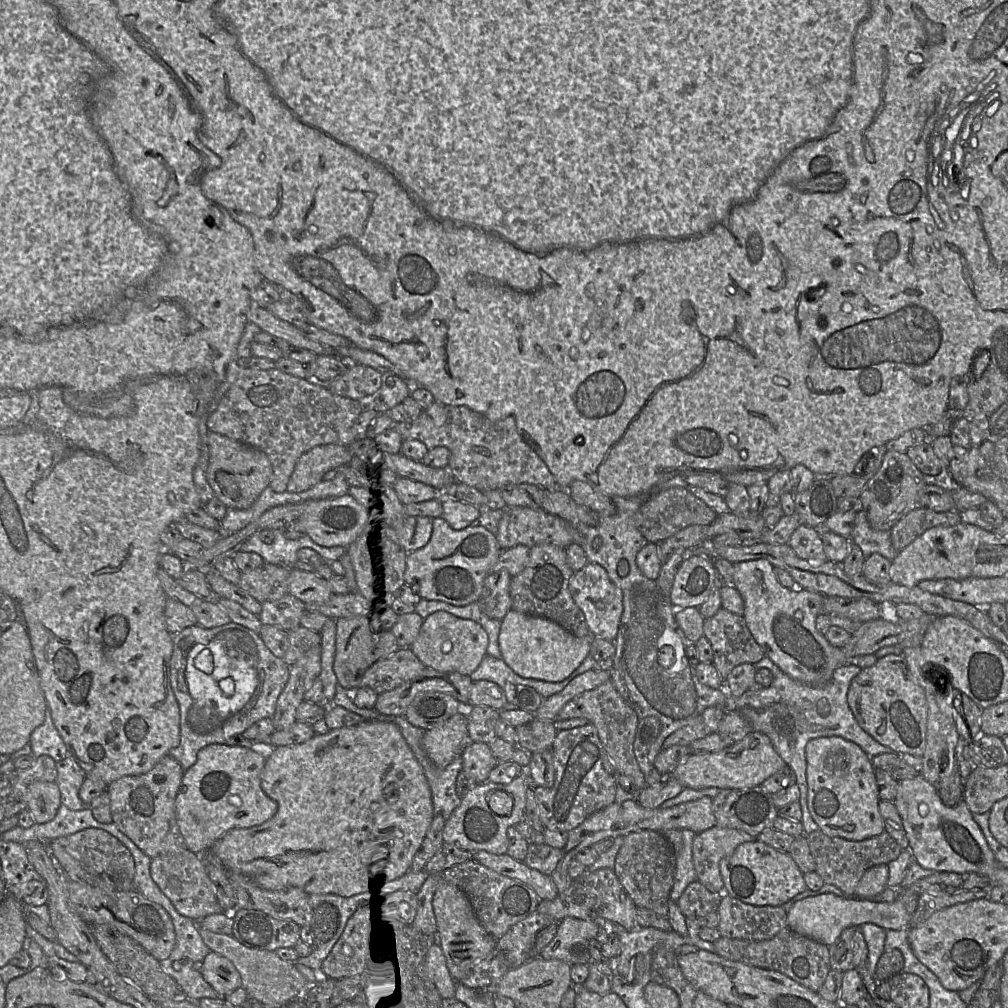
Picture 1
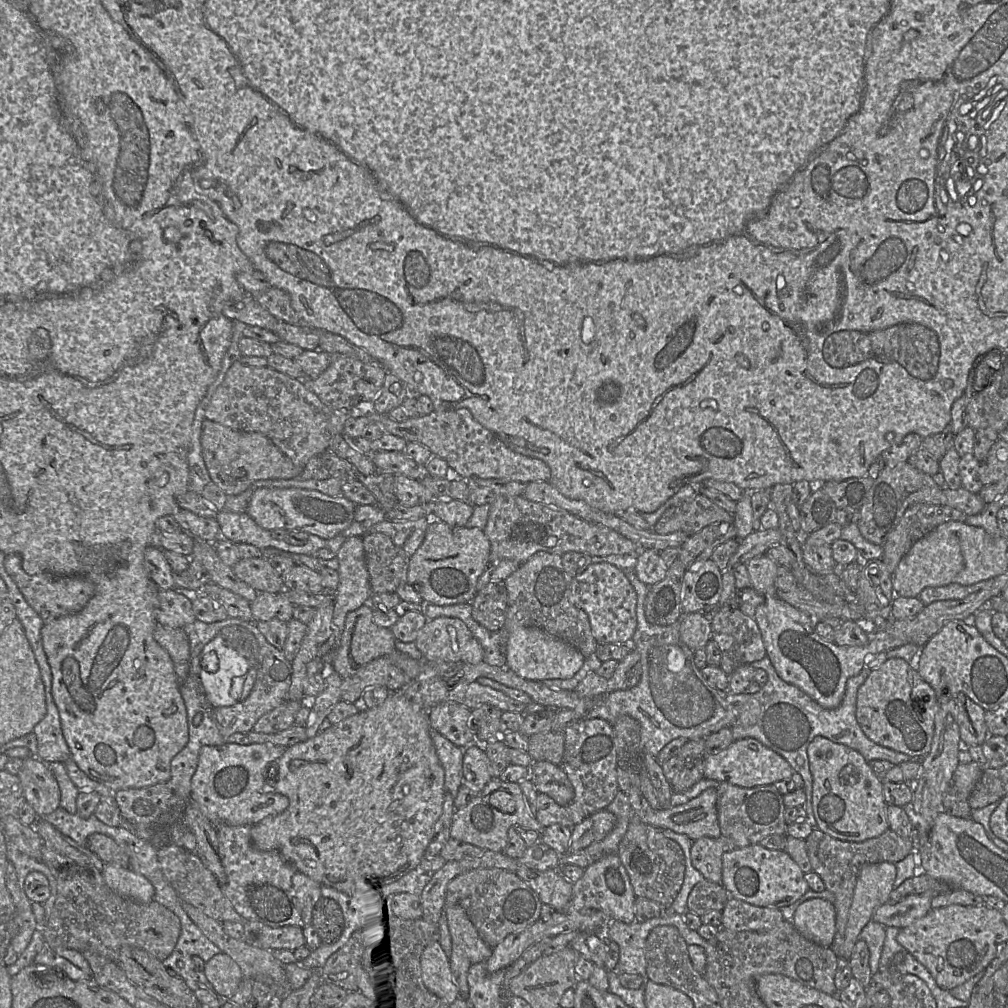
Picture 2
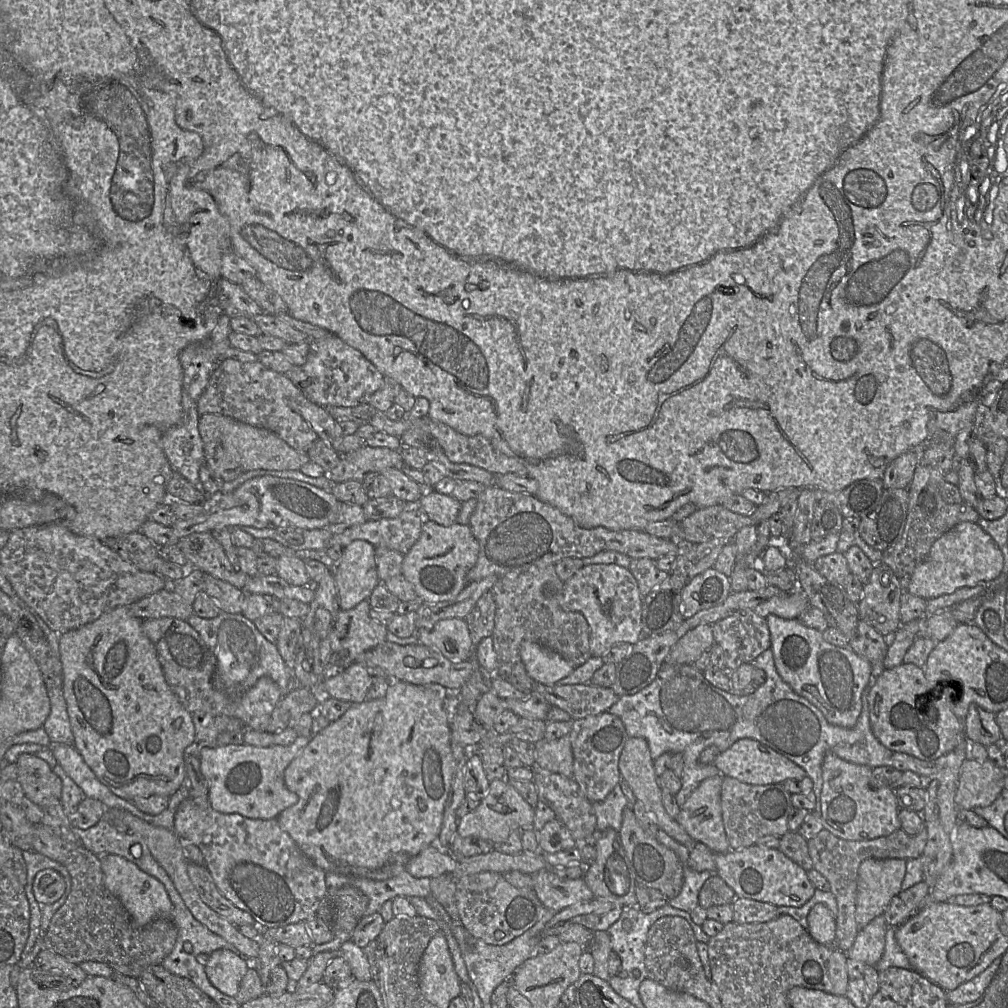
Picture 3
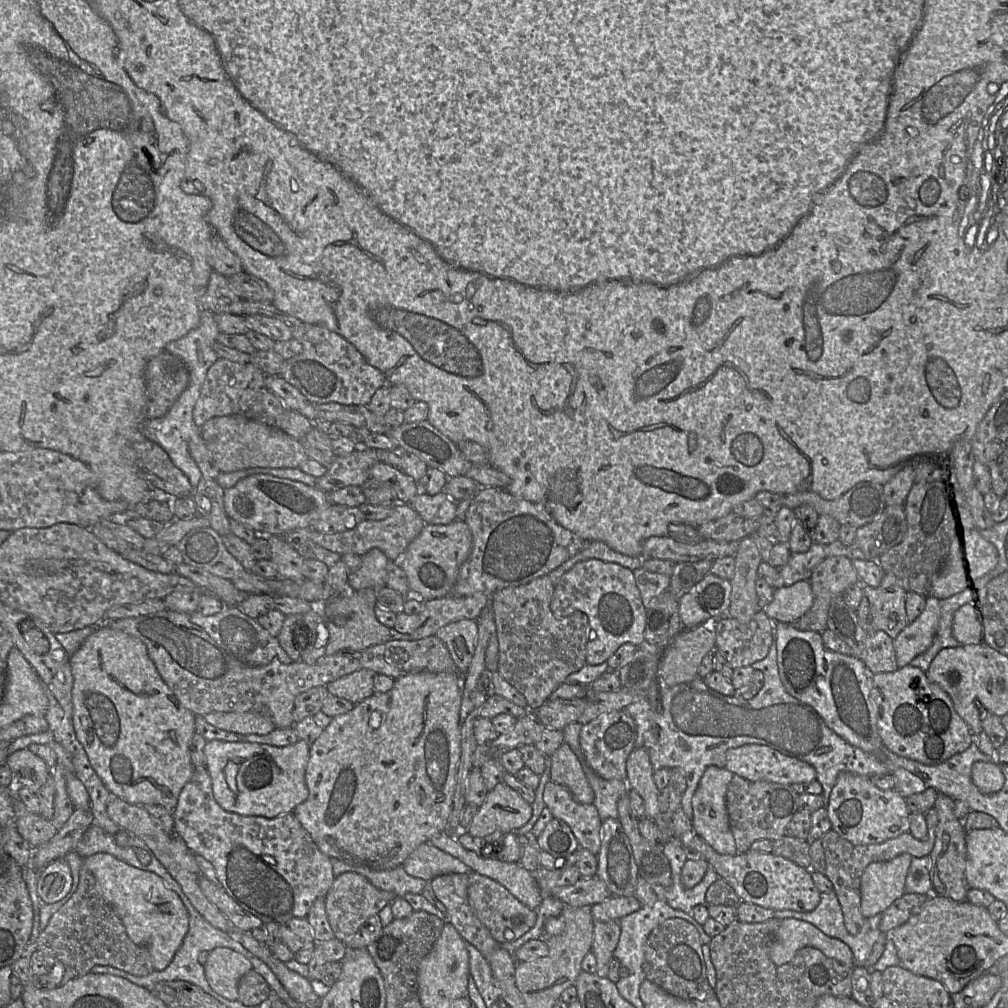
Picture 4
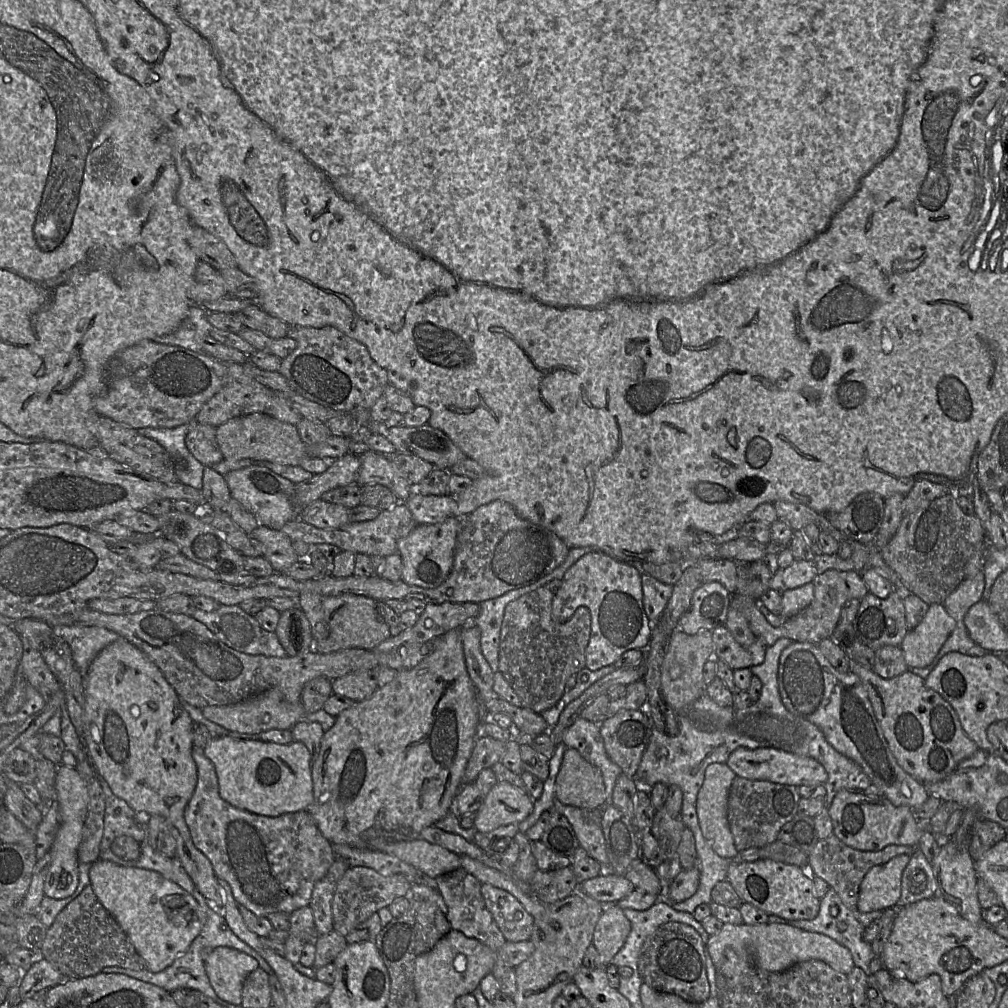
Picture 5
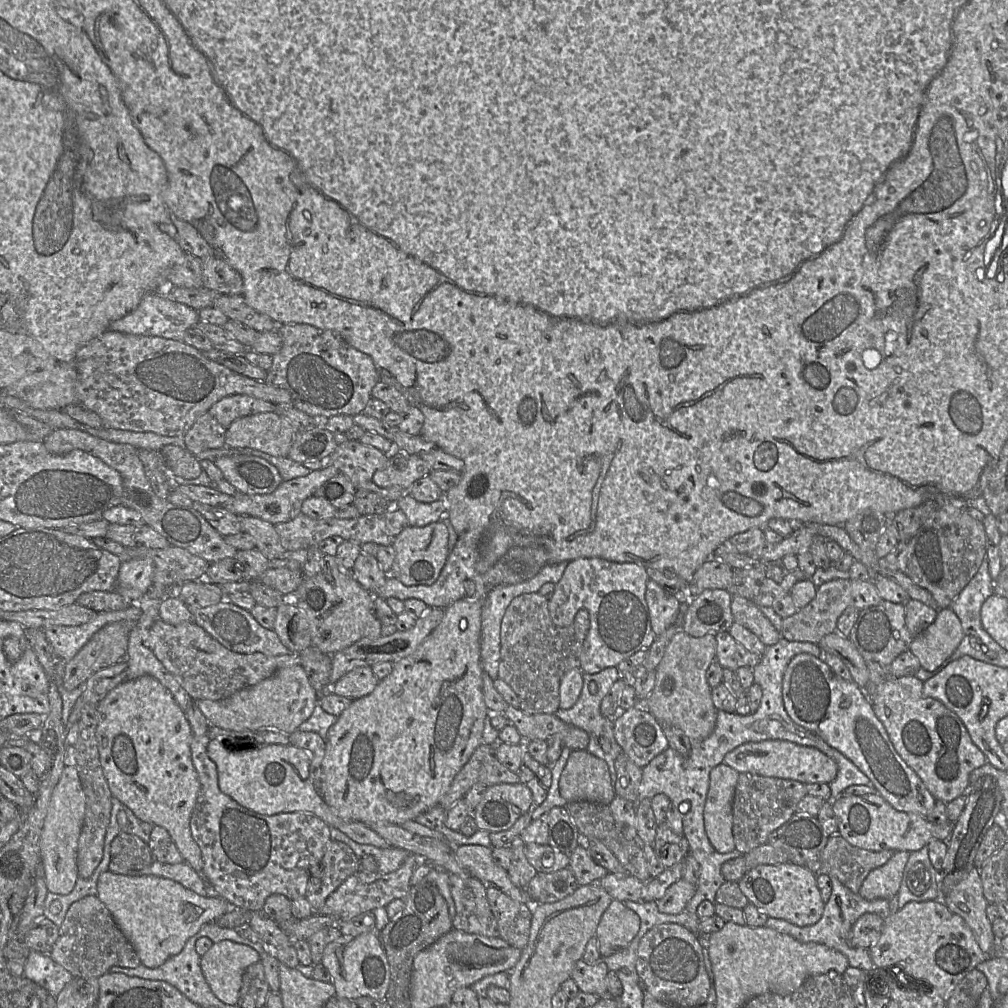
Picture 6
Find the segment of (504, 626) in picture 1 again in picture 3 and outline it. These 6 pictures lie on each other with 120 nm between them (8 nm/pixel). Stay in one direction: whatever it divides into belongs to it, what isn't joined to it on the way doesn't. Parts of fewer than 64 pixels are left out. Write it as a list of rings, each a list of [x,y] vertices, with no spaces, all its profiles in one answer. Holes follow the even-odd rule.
[[[522,642],[519,653],[527,674],[535,682],[544,685],[556,685],[574,670],[574,667],[559,654],[534,642]]]

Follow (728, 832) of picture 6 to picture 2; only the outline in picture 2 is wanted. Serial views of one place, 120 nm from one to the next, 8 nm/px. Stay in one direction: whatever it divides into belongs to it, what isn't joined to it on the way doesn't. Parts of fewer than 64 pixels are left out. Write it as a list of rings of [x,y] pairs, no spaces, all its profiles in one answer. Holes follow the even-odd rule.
[[[708,788],[688,802],[667,809],[652,809],[640,821],[687,835],[692,841],[702,837],[719,838],[717,789]]]

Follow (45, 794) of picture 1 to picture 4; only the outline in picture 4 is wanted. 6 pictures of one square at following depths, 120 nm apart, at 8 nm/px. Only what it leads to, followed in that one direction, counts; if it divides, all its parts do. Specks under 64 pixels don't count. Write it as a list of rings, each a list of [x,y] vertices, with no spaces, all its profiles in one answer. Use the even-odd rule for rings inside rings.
[[[28,749],[17,750],[9,755],[6,765],[11,769],[16,786],[27,787],[37,793],[50,775],[45,761]]]

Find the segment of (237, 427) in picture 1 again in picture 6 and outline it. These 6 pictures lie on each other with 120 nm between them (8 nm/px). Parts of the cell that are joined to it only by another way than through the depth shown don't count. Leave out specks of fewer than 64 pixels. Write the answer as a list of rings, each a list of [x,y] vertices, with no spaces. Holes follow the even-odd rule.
[[[249,395],[226,396],[213,404],[208,412],[225,428],[244,416],[262,412],[275,412],[276,405]]]

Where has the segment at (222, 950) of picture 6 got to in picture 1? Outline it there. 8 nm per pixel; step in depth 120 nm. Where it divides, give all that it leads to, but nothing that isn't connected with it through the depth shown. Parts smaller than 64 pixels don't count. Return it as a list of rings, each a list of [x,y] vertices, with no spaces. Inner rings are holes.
[[[215,952],[207,954],[201,972],[204,980],[222,997],[242,986],[240,974],[233,963]]]

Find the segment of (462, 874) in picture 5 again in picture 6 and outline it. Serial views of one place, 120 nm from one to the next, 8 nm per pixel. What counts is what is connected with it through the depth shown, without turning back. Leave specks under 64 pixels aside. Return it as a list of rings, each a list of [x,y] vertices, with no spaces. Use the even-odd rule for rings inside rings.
[[[450,874],[449,885],[456,908],[453,928],[470,934],[499,937],[497,921],[487,899],[489,885],[472,876],[456,874]]]

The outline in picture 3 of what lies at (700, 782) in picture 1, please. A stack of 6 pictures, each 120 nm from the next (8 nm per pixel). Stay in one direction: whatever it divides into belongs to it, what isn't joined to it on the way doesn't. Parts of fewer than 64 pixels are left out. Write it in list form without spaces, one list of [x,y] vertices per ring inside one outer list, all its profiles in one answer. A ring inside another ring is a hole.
[[[745,738],[719,753],[713,761],[723,776],[754,785],[781,784],[787,779],[800,781],[807,776],[805,770],[790,759],[757,740]]]

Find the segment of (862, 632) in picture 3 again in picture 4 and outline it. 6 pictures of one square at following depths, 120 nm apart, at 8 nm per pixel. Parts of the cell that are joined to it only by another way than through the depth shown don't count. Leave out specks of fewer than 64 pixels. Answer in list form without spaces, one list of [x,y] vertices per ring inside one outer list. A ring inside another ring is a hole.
[[[883,631],[867,633],[864,658],[861,660],[871,675],[894,672],[899,669],[893,639]]]

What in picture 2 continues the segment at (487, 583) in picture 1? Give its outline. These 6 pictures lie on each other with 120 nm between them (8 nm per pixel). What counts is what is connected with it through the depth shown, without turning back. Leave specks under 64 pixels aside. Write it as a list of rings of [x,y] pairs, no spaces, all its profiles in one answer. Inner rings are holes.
[[[503,580],[494,581],[477,591],[471,601],[472,618],[491,632],[499,631],[505,623],[508,593]]]

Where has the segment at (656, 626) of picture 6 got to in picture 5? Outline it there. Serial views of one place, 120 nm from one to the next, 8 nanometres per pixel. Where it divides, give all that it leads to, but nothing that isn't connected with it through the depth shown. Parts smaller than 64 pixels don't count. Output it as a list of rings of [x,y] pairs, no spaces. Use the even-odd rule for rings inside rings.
[[[642,574],[643,603],[651,621],[651,629],[659,620],[671,598],[673,586],[662,583],[650,575]]]

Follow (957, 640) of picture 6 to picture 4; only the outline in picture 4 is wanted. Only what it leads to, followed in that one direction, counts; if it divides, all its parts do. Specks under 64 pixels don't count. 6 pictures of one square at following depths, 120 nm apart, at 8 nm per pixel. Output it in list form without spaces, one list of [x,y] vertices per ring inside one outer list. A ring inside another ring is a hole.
[[[927,596],[922,613],[893,639],[898,668],[909,665],[915,657],[931,646],[939,619],[939,599]]]

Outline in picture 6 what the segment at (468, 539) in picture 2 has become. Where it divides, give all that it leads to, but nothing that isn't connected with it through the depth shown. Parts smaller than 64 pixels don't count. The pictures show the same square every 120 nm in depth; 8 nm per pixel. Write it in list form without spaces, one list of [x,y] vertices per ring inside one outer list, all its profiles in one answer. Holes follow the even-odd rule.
[[[442,521],[423,527],[408,525],[395,539],[395,559],[389,575],[406,586],[432,585],[439,577],[449,555],[449,530]]]

